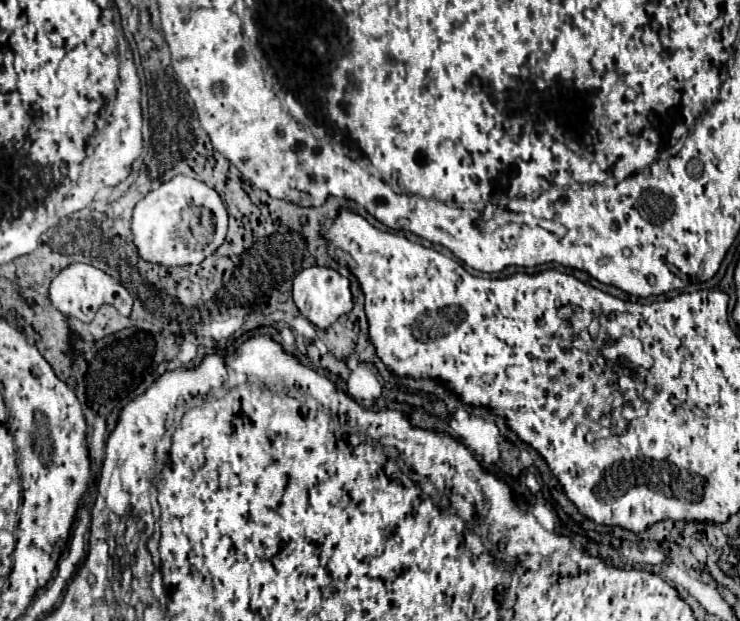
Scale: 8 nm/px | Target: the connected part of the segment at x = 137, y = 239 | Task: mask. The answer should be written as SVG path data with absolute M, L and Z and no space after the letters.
M174 176L148 192L136 204L130 224L132 244L136 246L138 256L162 266L200 264L224 242L226 228L228 212L216 190L188 176Z

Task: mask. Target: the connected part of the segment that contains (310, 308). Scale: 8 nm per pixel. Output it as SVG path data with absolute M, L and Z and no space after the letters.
M314 266L312 270L304 270L296 276L296 280L294 280L294 302L296 302L302 316L306 316L316 328L326 330L334 324L334 320L338 320L340 314L350 312L350 304L352 304L350 282L330 268Z

